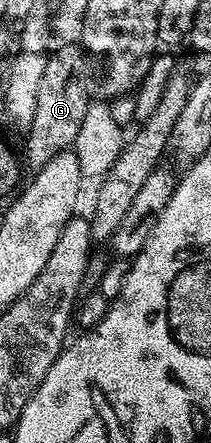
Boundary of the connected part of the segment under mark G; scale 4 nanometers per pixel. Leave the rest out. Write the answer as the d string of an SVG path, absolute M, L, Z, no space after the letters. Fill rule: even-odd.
M77 42L57 47L55 46L47 56L40 89L37 90L36 113L33 114L30 131L24 135L26 141L24 163L31 172L44 169L44 165L48 165L52 157L56 157L61 151L73 148L88 104L86 83L82 80L82 66L87 66L88 63L86 52Z

